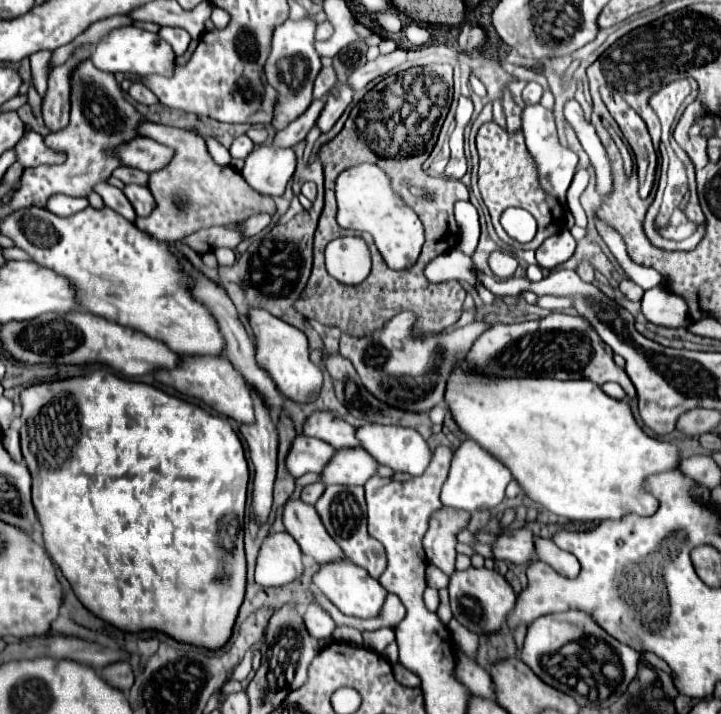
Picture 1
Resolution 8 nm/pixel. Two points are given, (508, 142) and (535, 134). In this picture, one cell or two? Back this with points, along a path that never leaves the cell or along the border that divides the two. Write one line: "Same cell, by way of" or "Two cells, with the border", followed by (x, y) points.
Two cells, with the border (520, 128), (523, 130), (529, 153), (538, 163), (541, 185), (545, 191), (548, 191), (548, 194), (551, 194), (558, 200)

